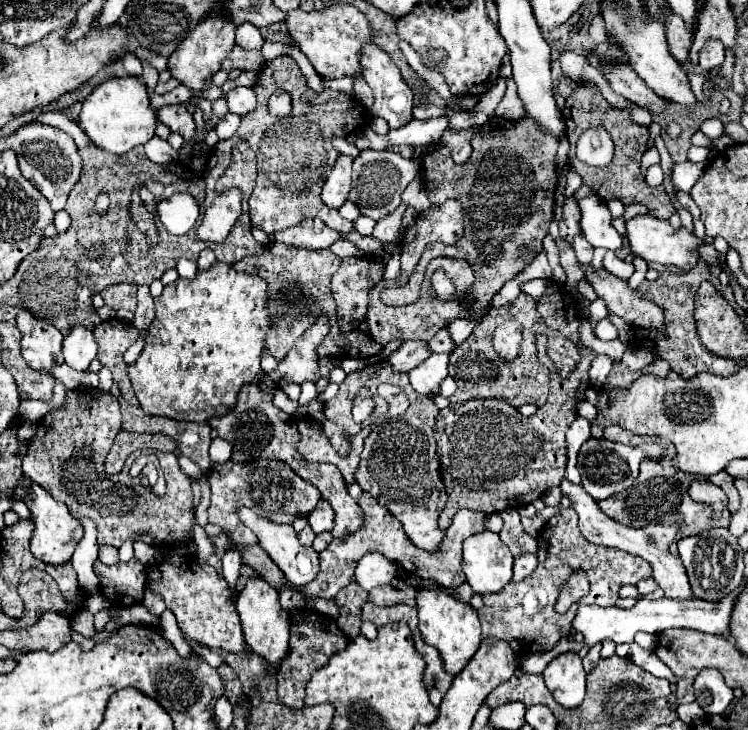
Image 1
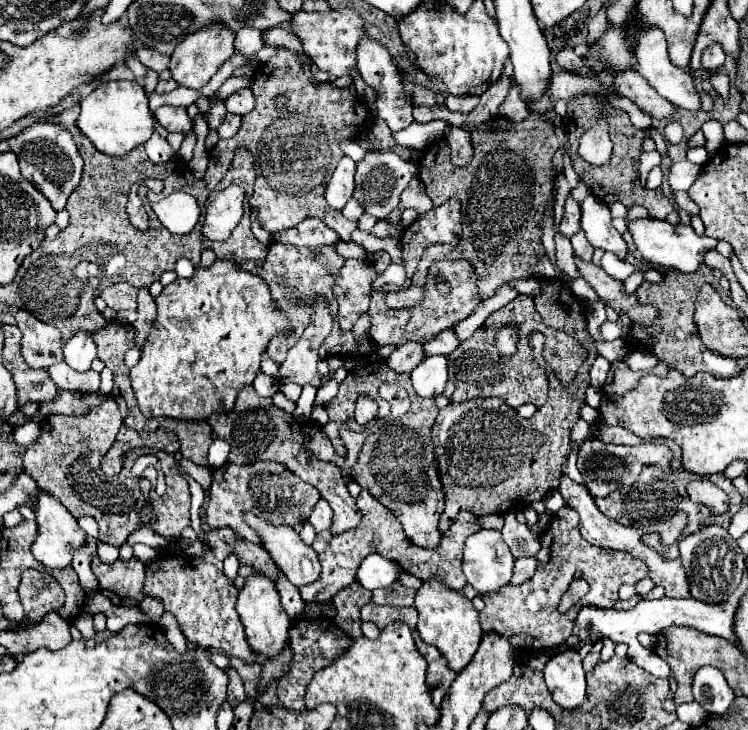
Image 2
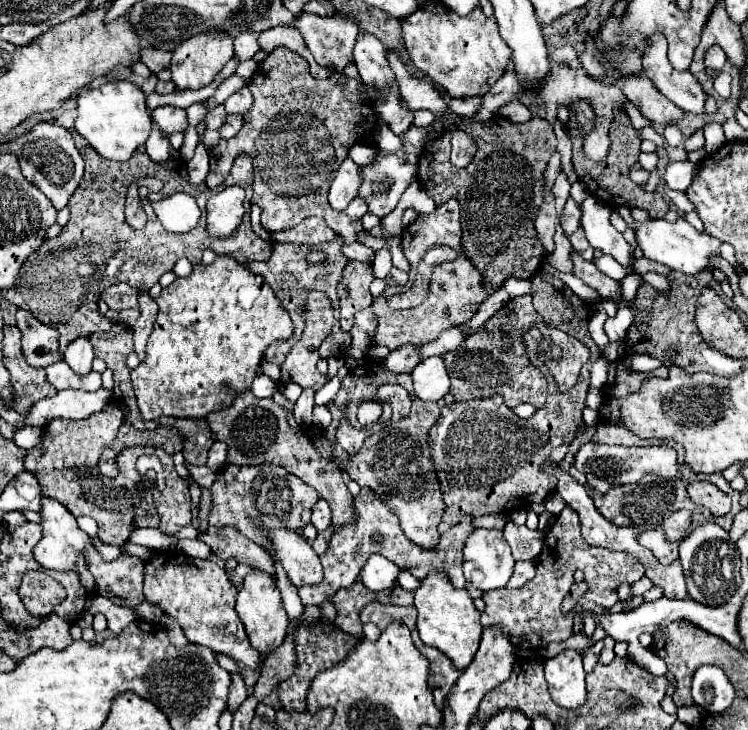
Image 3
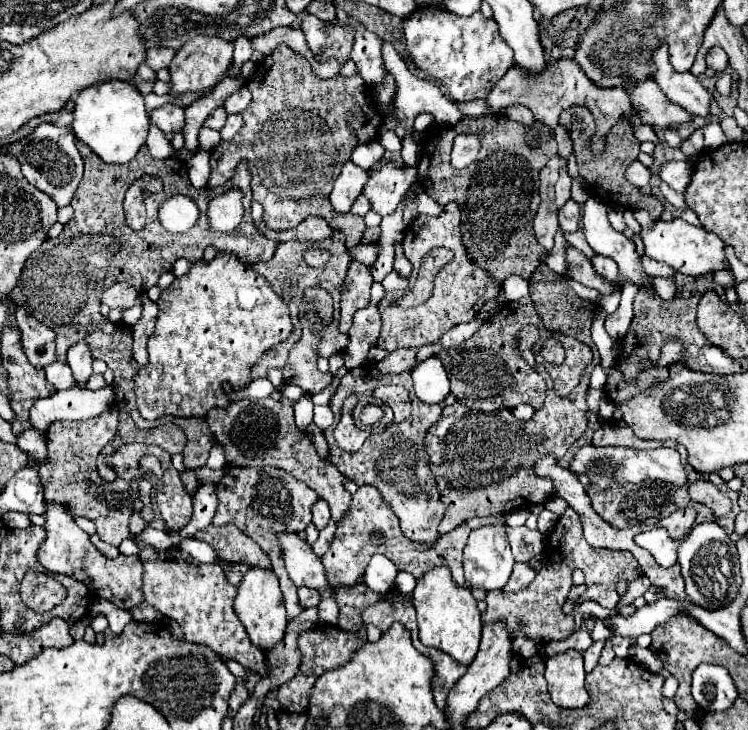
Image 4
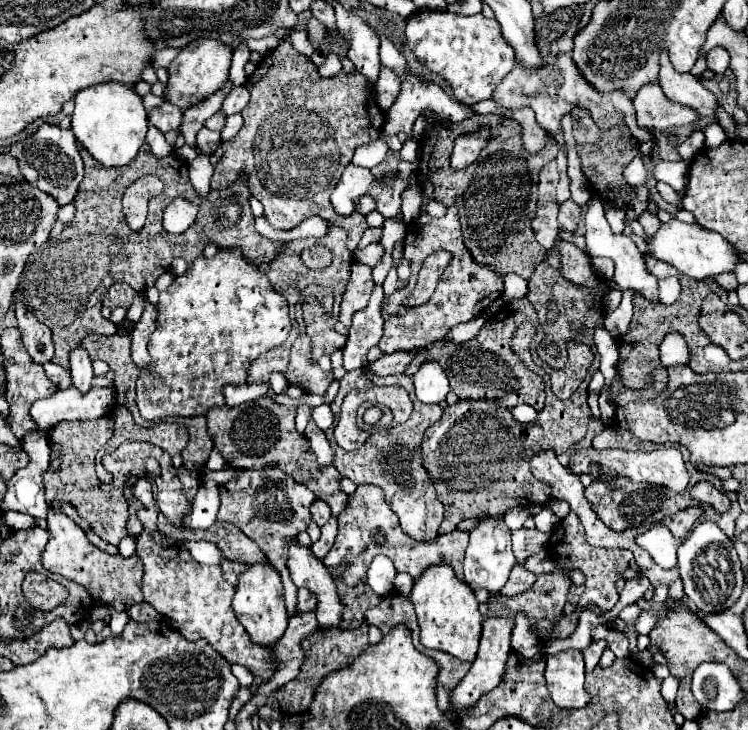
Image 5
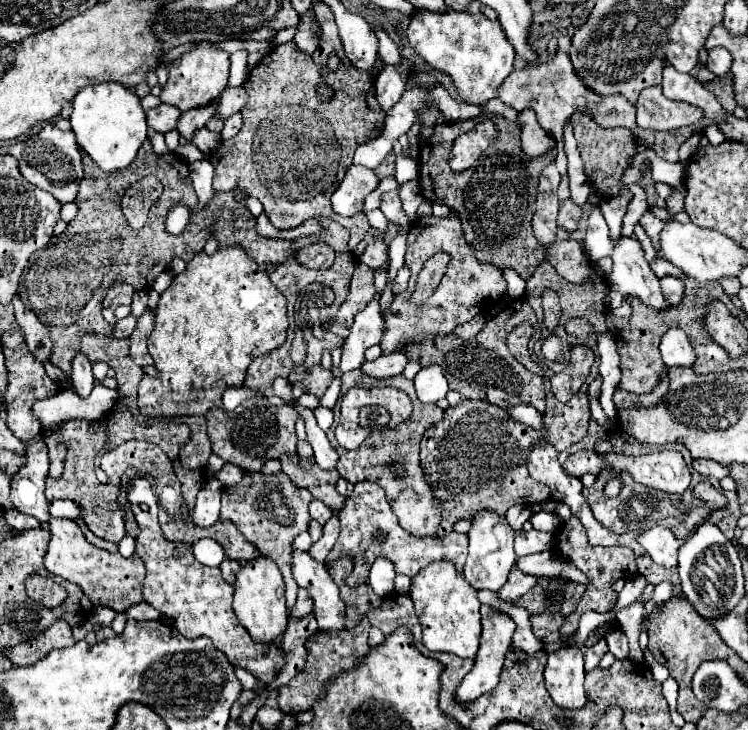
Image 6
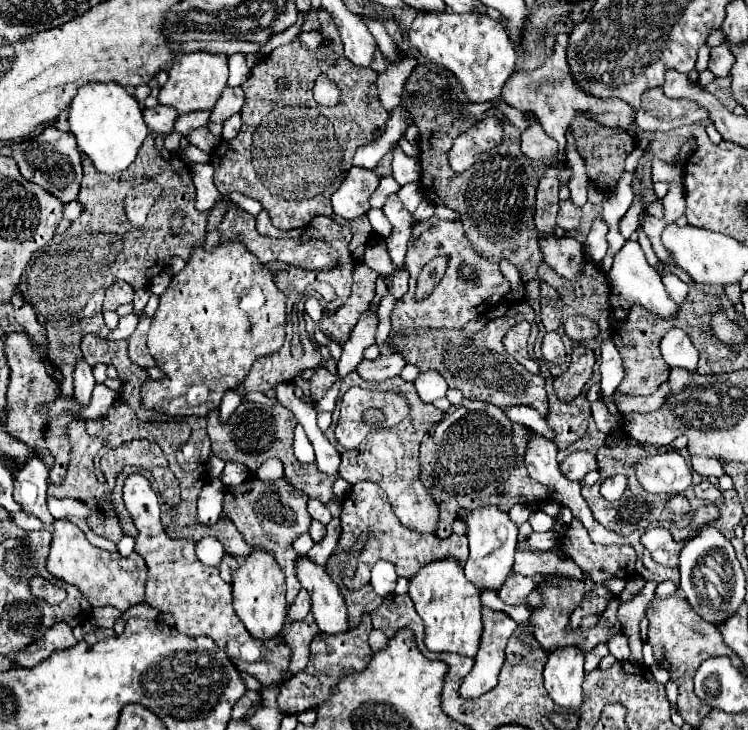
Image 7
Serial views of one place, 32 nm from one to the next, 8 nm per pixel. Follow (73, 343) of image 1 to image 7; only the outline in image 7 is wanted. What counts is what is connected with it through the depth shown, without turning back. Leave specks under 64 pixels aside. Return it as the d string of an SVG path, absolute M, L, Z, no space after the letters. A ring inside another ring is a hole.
M86 360L78 362L78 366L74 370L74 398L80 406L90 404L94 386L96 386L96 380L92 376L92 366Z

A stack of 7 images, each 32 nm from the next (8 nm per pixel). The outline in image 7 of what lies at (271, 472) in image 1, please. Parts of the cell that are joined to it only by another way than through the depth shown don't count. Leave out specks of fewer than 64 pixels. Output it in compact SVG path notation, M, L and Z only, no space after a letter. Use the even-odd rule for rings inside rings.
M250 476L240 486L228 488L224 494L224 514L230 516L230 520L242 534L242 538L250 546L260 546L260 548L272 552L276 556L278 564L282 566L282 570L286 572L286 584L288 584L286 600L288 602L294 602L296 594L302 588L296 578L296 564L298 564L300 554L294 550L292 544L300 534L308 532L308 528L310 528L312 518L306 510L306 502L308 502L306 494L298 494L290 486L290 482L286 482L286 478L274 482L272 486L266 486L262 480Z

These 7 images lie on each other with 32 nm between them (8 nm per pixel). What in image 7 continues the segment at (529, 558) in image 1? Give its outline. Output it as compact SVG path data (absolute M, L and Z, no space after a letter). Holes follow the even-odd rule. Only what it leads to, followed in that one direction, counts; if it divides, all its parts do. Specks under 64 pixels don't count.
M512 574L512 576L506 578L506 582L502 584L502 588L498 590L498 596L502 598L502 602L506 602L510 606L518 606L518 604L526 602L528 594L534 588L536 588L536 580L534 578Z

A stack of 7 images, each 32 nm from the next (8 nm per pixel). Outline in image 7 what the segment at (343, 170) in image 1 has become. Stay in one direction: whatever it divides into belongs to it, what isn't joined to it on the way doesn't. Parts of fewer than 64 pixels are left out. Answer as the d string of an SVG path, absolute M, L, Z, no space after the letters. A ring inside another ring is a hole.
M350 168L342 186L332 194L332 208L338 216L352 220L370 210L370 196L378 188L380 176L374 170Z

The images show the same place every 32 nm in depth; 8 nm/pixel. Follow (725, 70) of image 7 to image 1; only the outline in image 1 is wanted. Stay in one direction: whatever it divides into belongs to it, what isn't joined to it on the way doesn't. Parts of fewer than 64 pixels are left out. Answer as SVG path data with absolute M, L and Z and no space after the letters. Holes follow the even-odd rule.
M714 40L714 42L706 42L706 46L700 52L700 68L702 70L712 70L722 66L724 62L724 46L722 42Z

